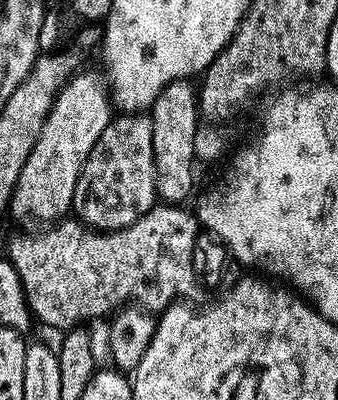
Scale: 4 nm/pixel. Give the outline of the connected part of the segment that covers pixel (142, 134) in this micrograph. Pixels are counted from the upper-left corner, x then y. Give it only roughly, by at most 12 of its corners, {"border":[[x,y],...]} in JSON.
{"border":[[114,119],[81,167],[72,215],[102,234],[157,199],[151,126]]}

